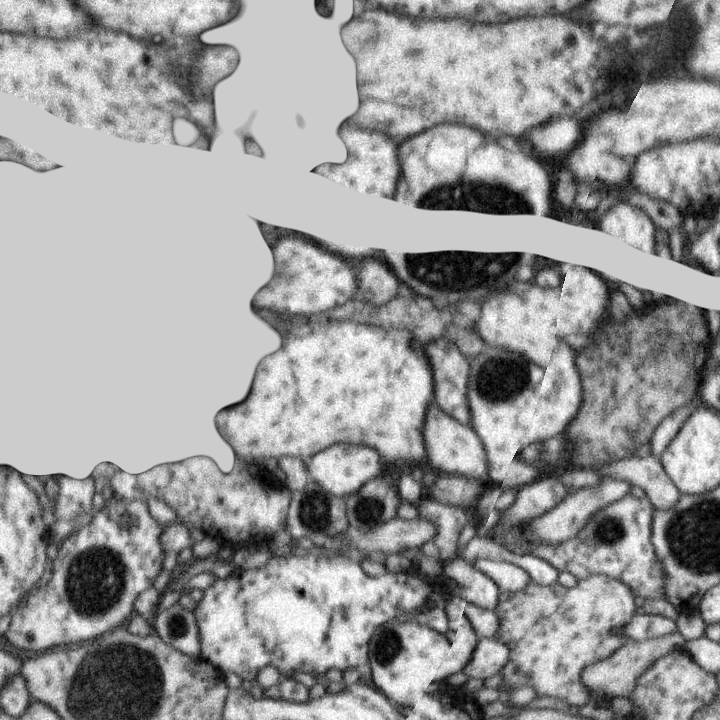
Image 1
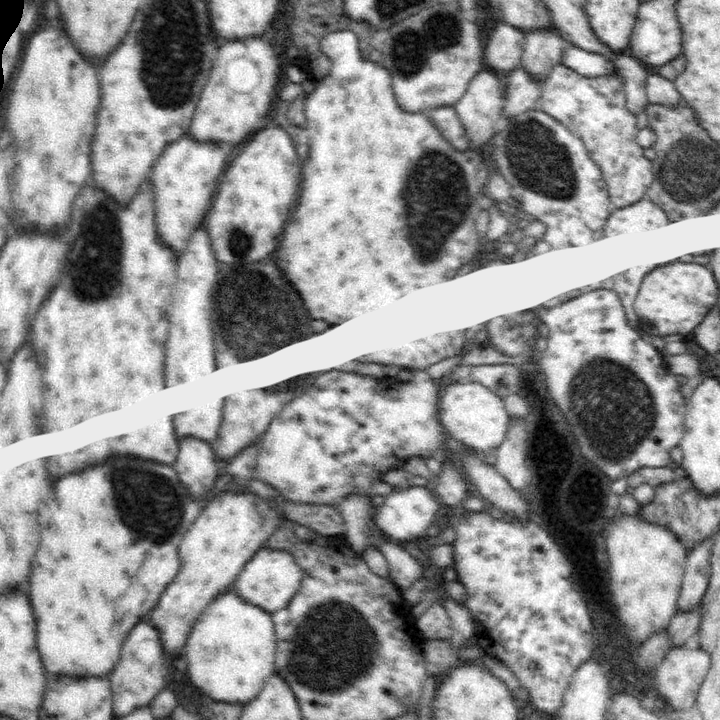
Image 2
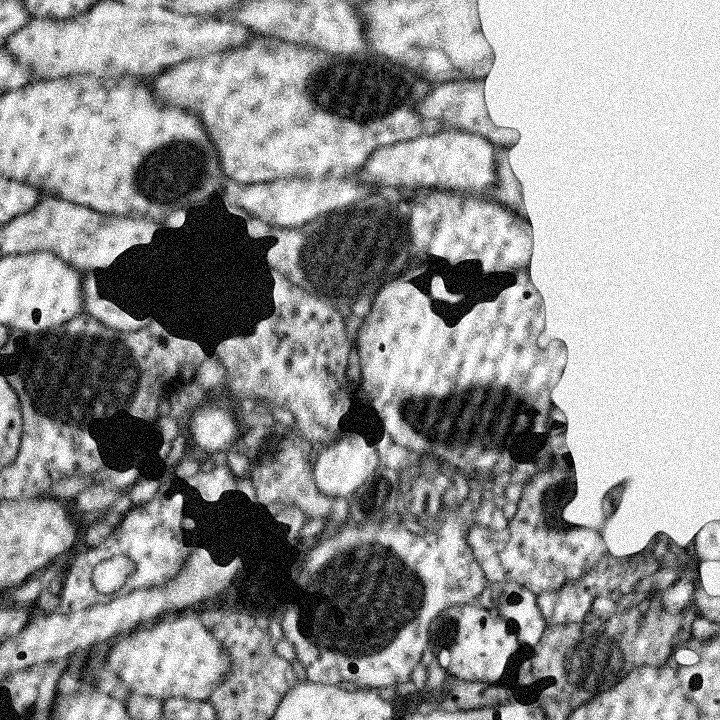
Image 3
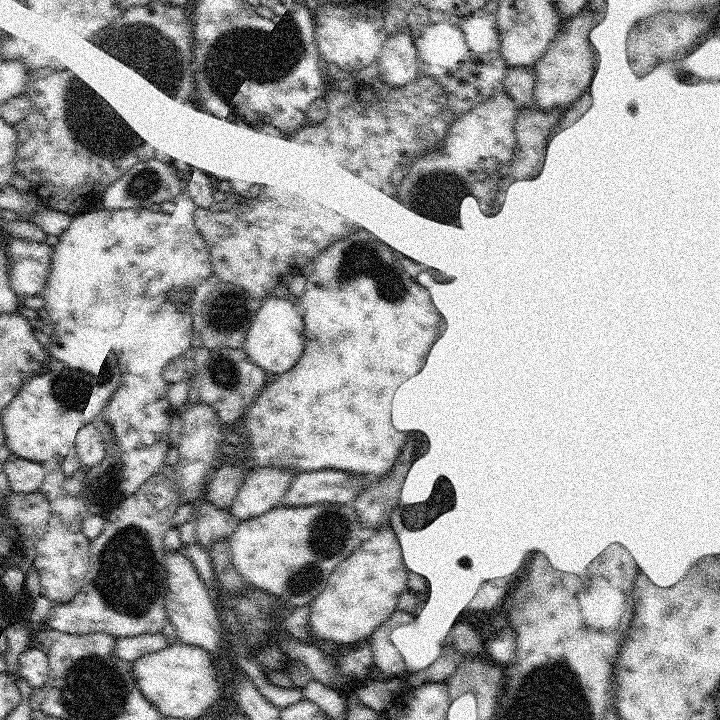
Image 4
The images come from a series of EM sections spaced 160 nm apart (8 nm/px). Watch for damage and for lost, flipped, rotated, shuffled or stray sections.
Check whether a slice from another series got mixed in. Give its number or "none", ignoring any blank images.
none

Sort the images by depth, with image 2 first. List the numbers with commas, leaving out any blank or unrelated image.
2, 3, 4, 1

